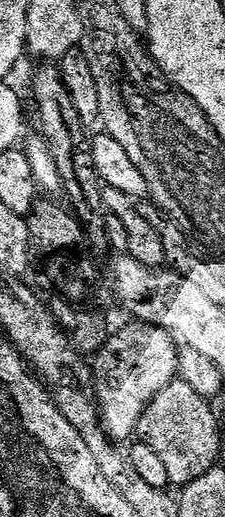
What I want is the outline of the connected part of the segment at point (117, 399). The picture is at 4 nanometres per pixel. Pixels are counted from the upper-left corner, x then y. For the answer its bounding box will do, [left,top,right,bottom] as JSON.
[93,322,179,441]

